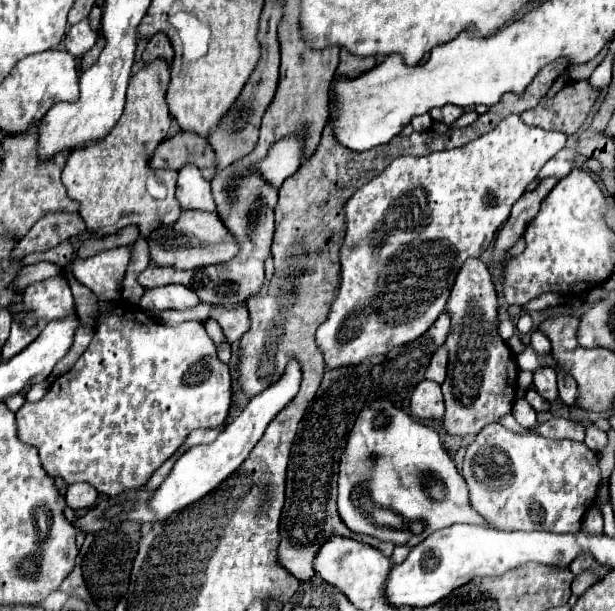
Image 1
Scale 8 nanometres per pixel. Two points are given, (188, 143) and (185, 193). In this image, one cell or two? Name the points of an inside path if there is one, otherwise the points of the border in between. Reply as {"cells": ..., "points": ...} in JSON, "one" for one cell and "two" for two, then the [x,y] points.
{"cells":"two","points":[[178,171],[182,166],[185,166],[186,164],[194,164],[200,169],[202,176],[204,176],[206,180],[211,181]]}

